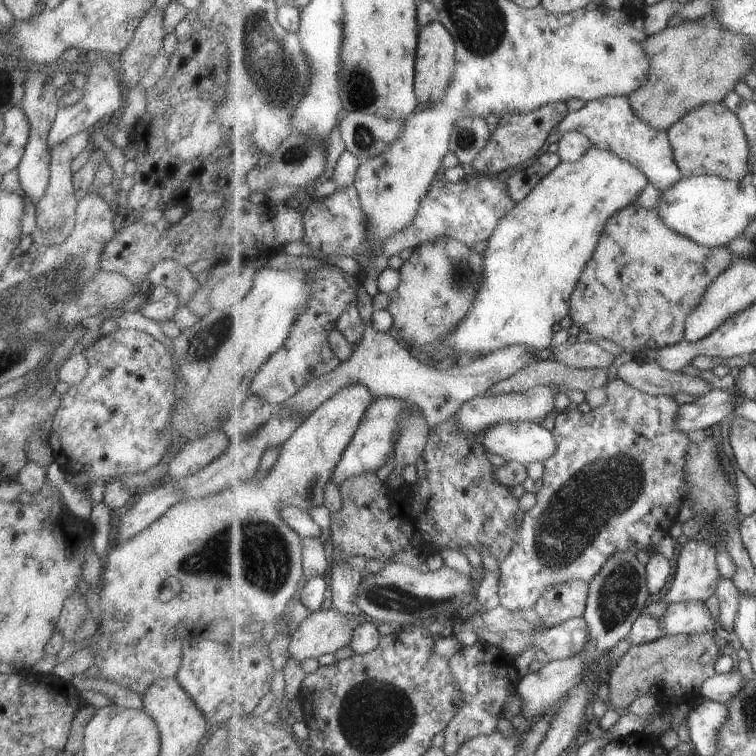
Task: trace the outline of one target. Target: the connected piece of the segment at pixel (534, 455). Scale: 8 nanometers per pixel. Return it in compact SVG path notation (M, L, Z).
M507 421L495 425L480 441L487 450L508 461L526 465L546 462L560 449L553 430L544 428L538 421Z

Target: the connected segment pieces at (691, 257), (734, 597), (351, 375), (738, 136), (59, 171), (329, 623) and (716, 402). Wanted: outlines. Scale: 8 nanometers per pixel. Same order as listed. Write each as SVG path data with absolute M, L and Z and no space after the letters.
M635 205L621 209L608 222L607 230L604 232L599 248L592 261L587 265L587 269L581 275L580 286L576 288L576 294L572 296L572 318L576 324L582 328L582 332L589 333L596 339L607 339L617 343L627 352L639 353L645 349L662 349L669 345L676 345L683 342L687 334L687 319L689 315L703 302L704 296L708 293L708 288L722 275L727 272L735 263L736 258L730 251L729 246L708 247L669 228L659 214L658 208L648 210Z
M722 576L716 596L721 604L719 623L721 631L726 636L726 632L735 630L743 593L736 585L734 579L728 579Z
M372 320L366 322L364 334L365 338L350 359L344 361L337 370L318 378L300 390L299 394L292 396L284 403L285 408L291 409L296 415L310 416L344 388L362 383L370 388L377 397L395 397L419 405L431 430L440 429L452 419L452 416L458 414L466 402L476 396L486 395L496 384L515 376L520 373L520 370L538 361L534 359L534 352L537 349L515 345L501 349L484 359L444 369L438 366L428 366L419 353L413 356L414 350L408 350L406 346L402 346L388 332L376 330Z
M705 103L686 114L670 131L676 163L684 175L715 175L742 181L750 174L751 140L743 120L722 103Z
M80 132L49 150L49 184L44 197L36 206L37 226L32 234L33 243L50 247L64 243L74 231L76 221L76 189L73 184L71 163L87 147L90 132Z
M334 607L313 612L292 634L289 652L301 662L334 654L351 645L355 631L363 623L362 615L348 619Z
M713 389L691 404L681 406L675 421L676 431L702 433L718 425L726 416L732 418L738 403L739 399L731 391Z

